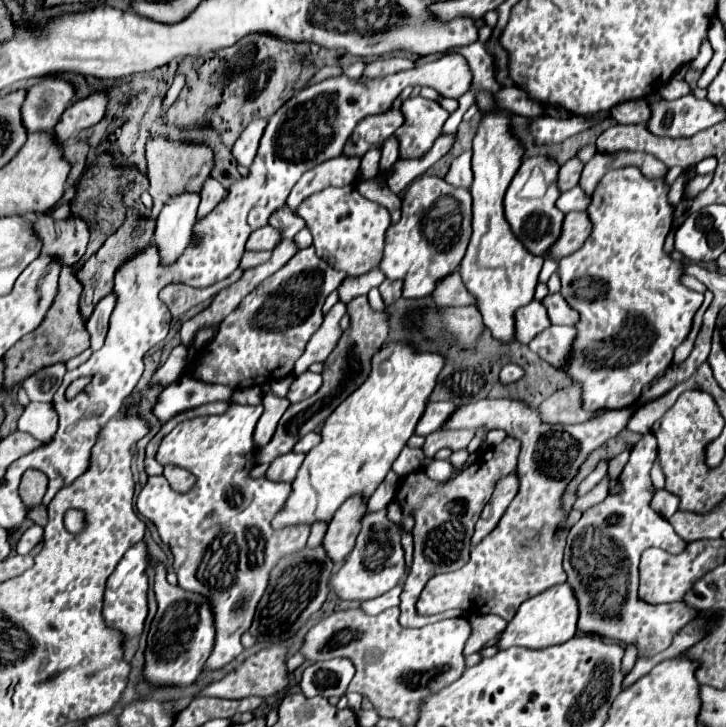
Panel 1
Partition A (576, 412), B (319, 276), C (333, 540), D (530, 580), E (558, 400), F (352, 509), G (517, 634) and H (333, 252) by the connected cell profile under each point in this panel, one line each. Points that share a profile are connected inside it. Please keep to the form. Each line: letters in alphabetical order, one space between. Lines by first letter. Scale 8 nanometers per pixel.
A E
B
C F
D
G
H

